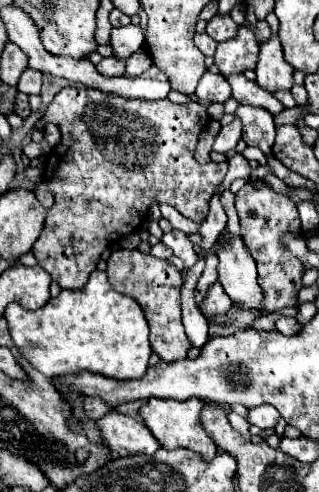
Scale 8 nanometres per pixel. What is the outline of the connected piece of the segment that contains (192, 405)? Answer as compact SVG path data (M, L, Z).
M153 397L139 409L139 415L143 417L143 423L151 429L151 433L157 437L161 447L165 449L183 447L183 449L199 453L201 459L213 459L213 455L217 453L217 447L201 427L201 421L199 421L201 407L203 407L201 399L175 401L175 399L155 399Z

